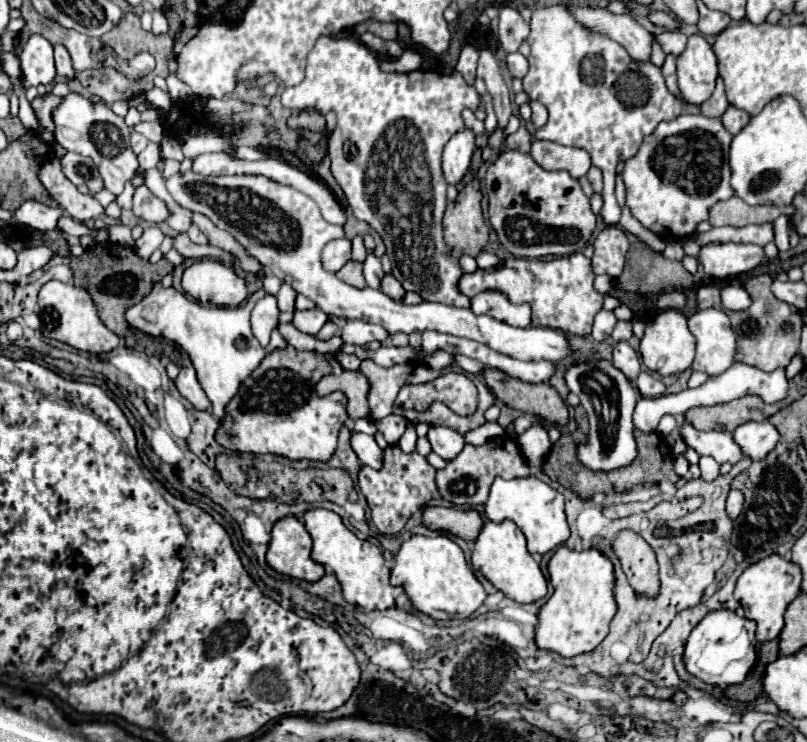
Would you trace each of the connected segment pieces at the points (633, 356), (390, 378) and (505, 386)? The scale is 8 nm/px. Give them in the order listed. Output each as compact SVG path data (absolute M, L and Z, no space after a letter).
M619 342L615 346L615 350L613 350L613 366L617 370L621 370L631 382L635 382L639 372L641 372L641 362L637 358L637 352L627 342Z
M363 360L359 372L369 380L369 418L379 422L389 412L397 412L395 396L401 386L417 384L417 372L431 372L423 362L407 362L401 366L381 368L373 360Z
M485 370L485 384L489 390L507 404L523 414L533 414L545 422L565 426L569 422L567 406L549 384L529 384L513 378L501 370Z

